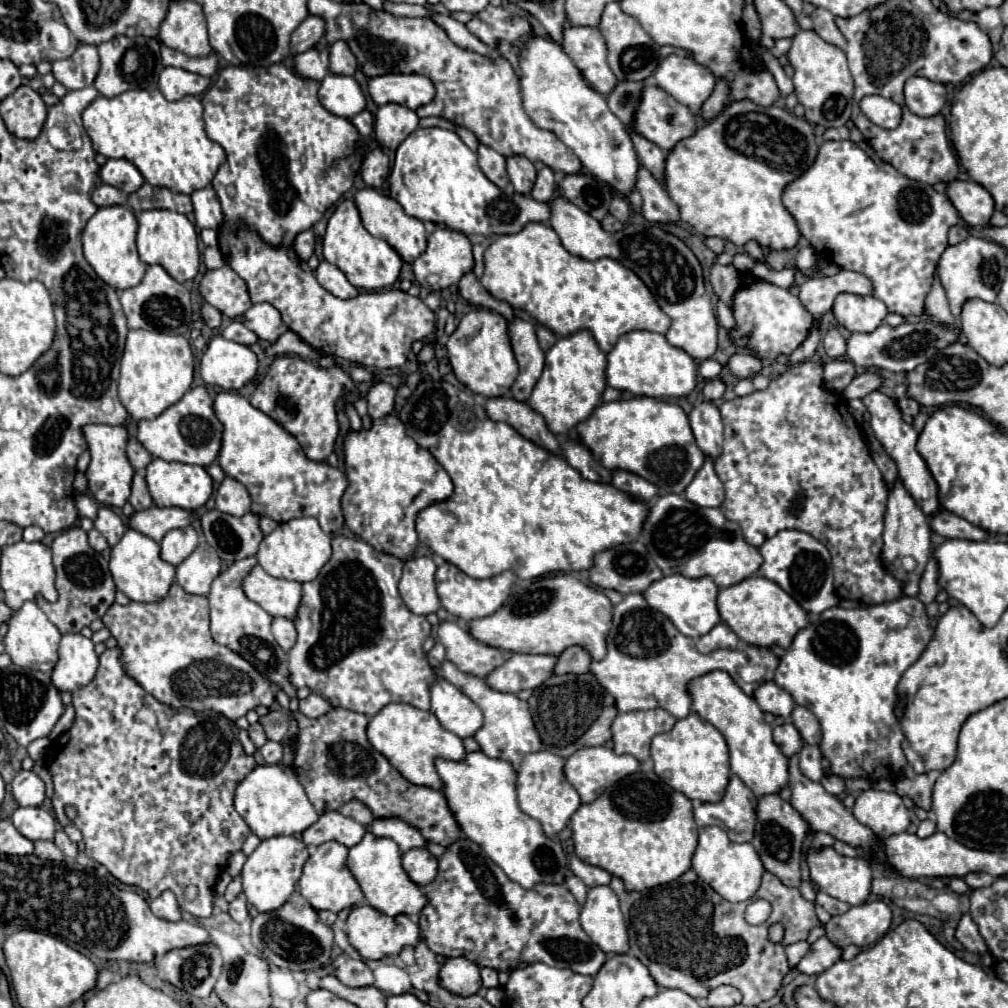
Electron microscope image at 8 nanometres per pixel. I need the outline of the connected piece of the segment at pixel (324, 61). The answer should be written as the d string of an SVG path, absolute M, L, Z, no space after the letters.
M310 49L302 55L294 57L294 67L298 71L298 75L306 75L308 79L318 79L322 81L328 75L328 53L330 49Z

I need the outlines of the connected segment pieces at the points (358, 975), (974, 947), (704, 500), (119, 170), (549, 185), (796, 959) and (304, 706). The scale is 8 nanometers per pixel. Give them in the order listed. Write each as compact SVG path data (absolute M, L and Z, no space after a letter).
M340 955L332 961L332 975L348 987L374 985L372 969L362 959L352 959L348 955Z
M964 913L964 915L960 917L954 937L956 937L968 951L988 953L988 951L986 951L986 943L982 943L982 937L978 935L978 927L976 927L976 923L970 919L968 913Z
M709 457L694 475L692 483L686 487L684 497L700 507L720 507L724 499L724 487L714 471L713 460Z
M108 159L100 167L98 175L102 183L114 185L124 193L134 193L144 183L144 177L140 175L140 171L126 159Z
M544 165L538 171L538 179L532 189L532 197L536 201L550 201L554 197L554 189L556 189L556 173Z
M806 940L785 947L790 969L798 965L802 957L808 952L809 948L810 944Z
M308 695L306 699L300 699L300 705L298 705L298 711L306 717L320 717L330 709L332 709L332 705L326 699L322 699L320 695Z

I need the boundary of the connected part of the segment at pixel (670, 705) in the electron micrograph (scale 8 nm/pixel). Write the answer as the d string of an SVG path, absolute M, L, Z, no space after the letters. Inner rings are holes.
M634 593L626 595L622 603L614 605L612 627L606 635L606 657L600 661L592 659L590 673L614 697L616 709L620 713L660 707L676 719L682 719L690 713L690 695L686 691L690 679L716 669L736 675L738 669L737 674L743 682L742 689L752 695L758 683L772 679L774 663L778 663L778 657L770 649L758 649L752 645L744 649L718 649L714 653L702 655L696 651L694 641L682 635L666 615L650 609L644 595ZM754 663L766 663L768 667Z

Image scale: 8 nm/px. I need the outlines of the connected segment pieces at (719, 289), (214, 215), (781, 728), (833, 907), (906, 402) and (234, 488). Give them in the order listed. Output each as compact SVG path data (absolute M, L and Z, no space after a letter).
M714 263L710 269L710 283L716 295L730 307L730 299L734 299L734 291L738 291L738 271L732 265Z
M212 185L194 191L192 193L192 203L194 203L194 215L196 215L196 225L200 229L210 227L218 229L222 225L222 211L220 211L220 199Z
M792 723L776 725L772 737L774 737L776 745L780 747L780 751L782 751L786 757L798 753L800 747L802 747L802 739L800 739L800 735L798 735L798 729L796 729Z
M822 891L816 893L816 903L822 905L830 915L842 915L842 913L846 913L850 909L848 903L842 903L842 901L838 901L838 899L822 893Z
M904 397L904 399L900 399L900 411L902 411L904 415L916 417L916 415L918 415L918 411L920 411L920 405L918 405L914 399Z
M224 477L220 487L216 489L214 499L216 499L216 509L224 513L244 515L246 511L250 511L250 495L246 487L232 477Z

